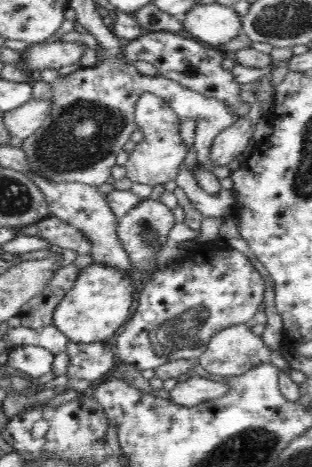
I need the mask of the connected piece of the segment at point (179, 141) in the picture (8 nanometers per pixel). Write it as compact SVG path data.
M143 92L135 106L135 121L145 137L130 153L125 164L126 176L132 182L149 184L153 187L164 185L169 180L176 180L179 166L189 150L189 147L184 144L184 140L180 137L178 115L160 97Z

